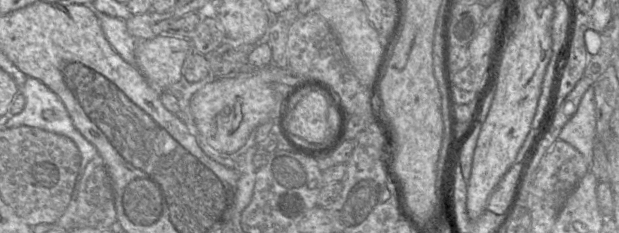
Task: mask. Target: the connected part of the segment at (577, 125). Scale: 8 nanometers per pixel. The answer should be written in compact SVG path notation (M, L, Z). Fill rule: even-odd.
M594 85L590 86L584 93L579 103L577 112L573 115L570 121L568 121L567 124L563 127L559 134L559 139L572 145L584 156L584 159L590 171L590 166L593 162L593 147L597 139Z

